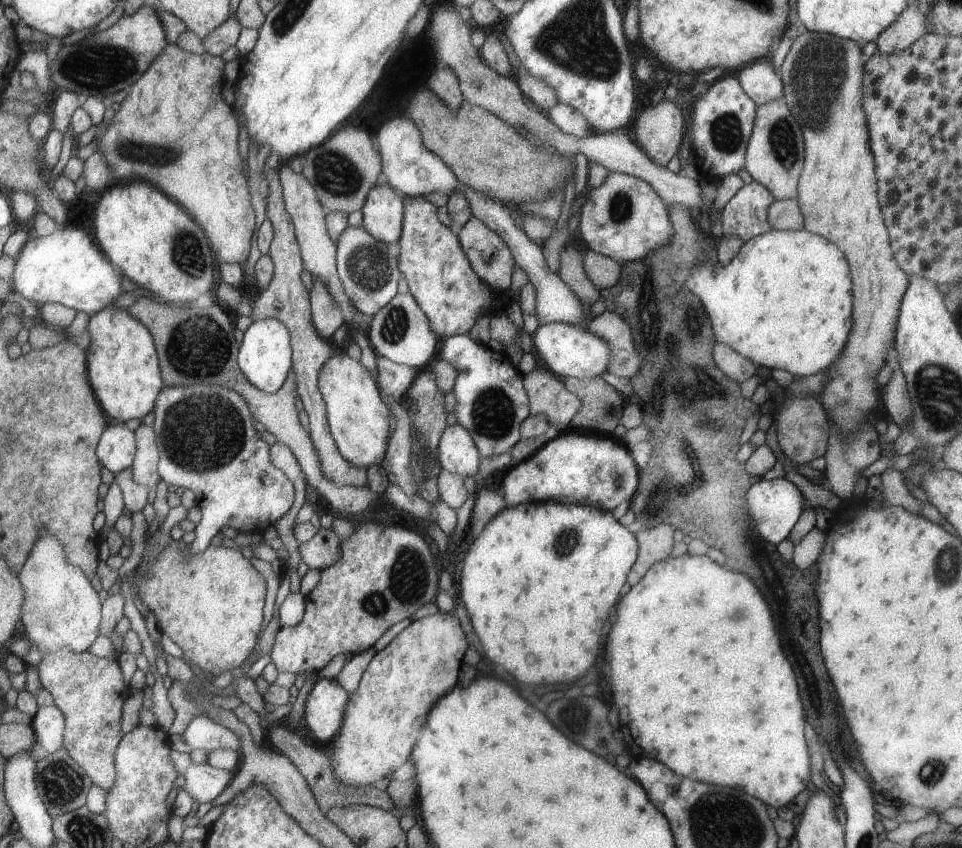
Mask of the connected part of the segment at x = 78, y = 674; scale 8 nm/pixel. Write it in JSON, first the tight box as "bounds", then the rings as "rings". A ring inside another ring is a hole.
{"bounds":[39,647,127,791],"rings":[[[70,647],[60,648],[58,651],[47,651],[40,664],[39,679],[43,688],[53,694],[55,702],[66,716],[66,729],[64,732],[64,747],[70,755],[81,765],[90,775],[94,784],[110,791],[117,780],[116,752],[124,737],[121,732],[121,718],[123,718],[123,704],[125,696],[123,690],[127,690],[126,678],[119,666],[119,661],[95,656],[89,651],[76,653]]]}

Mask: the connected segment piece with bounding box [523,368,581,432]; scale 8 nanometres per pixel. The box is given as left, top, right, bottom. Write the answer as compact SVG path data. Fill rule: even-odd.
M534 368L523 375L523 384L530 397L532 415L544 414L557 432L569 429L569 422L577 414L581 401L549 369Z

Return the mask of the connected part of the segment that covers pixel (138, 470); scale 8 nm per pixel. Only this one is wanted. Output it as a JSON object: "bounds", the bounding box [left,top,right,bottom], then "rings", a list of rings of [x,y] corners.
{"bounds":[134,424,163,498],"rings":[[[142,424],[136,431],[138,451],[134,462],[134,479],[139,484],[150,488],[151,498],[157,493],[156,489],[159,480],[163,479],[159,472],[160,446],[157,444],[157,433],[154,425]]]}

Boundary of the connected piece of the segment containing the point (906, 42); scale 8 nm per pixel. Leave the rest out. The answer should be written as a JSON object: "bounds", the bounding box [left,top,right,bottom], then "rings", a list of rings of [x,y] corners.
{"bounds":[875,5,926,55],"rings":[[[907,5],[902,14],[891,23],[877,39],[875,53],[882,55],[897,54],[913,44],[920,36],[926,33],[926,16],[915,7]]]}

